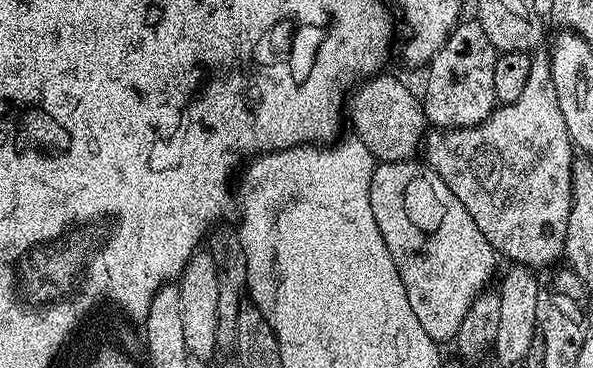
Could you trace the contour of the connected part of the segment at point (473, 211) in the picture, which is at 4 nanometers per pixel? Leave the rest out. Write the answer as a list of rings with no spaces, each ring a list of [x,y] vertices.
[[[540,54],[532,55],[530,78],[526,81],[526,89],[522,89],[518,101],[497,106],[492,115],[486,117],[486,121],[482,121],[473,127],[429,130],[422,143],[422,155],[425,155],[423,158],[426,160],[427,166],[431,167],[434,173],[438,173],[438,177],[442,177],[442,181],[446,181],[450,193],[454,193],[454,197],[458,197],[458,201],[462,201],[462,205],[466,205],[466,213],[470,213],[470,217],[474,217],[474,225],[478,225],[482,237],[486,237],[486,241],[490,241],[490,245],[496,251],[497,256],[504,258],[505,255],[506,258],[512,259],[508,261],[521,267],[531,267],[533,269],[544,267],[543,269],[548,269],[561,262],[564,246],[566,245],[566,221],[570,221],[570,205],[572,204],[574,148],[570,133],[566,129],[566,121],[562,118],[562,109],[558,109],[558,93],[554,93],[554,77],[550,73],[548,55]]]

